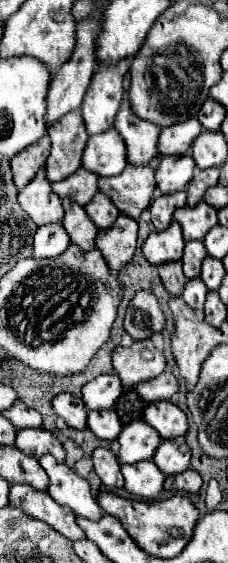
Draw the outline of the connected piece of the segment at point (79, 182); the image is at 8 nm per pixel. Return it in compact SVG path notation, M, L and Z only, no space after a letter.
M81 167L73 175L69 175L67 179L63 179L59 183L53 183L53 191L61 199L67 199L69 197L71 201L75 201L81 207L85 207L95 197L95 193L99 191L97 189L97 175L91 173L91 171L85 171Z

